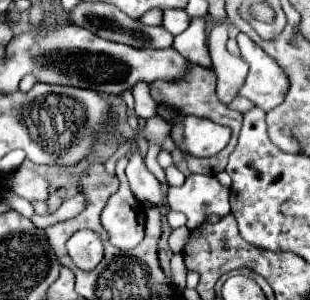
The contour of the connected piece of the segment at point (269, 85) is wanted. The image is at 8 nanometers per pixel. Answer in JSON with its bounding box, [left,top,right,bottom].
[236,34,290,112]

